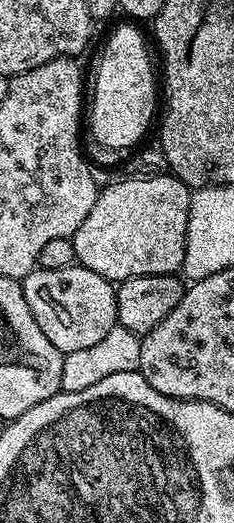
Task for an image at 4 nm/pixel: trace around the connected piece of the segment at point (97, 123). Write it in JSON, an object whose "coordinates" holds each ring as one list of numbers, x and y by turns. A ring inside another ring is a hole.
{"coordinates":[[137,25,118,26,106,38,102,46,102,55,98,58,98,67,94,70,94,99,88,102,88,126,90,134,102,146,110,150,126,150,137,147,142,137,150,130,150,125,155,125,154,109,160,106,160,82,154,79,156,62,150,59,150,50,146,47,146,38,137,30]]}

